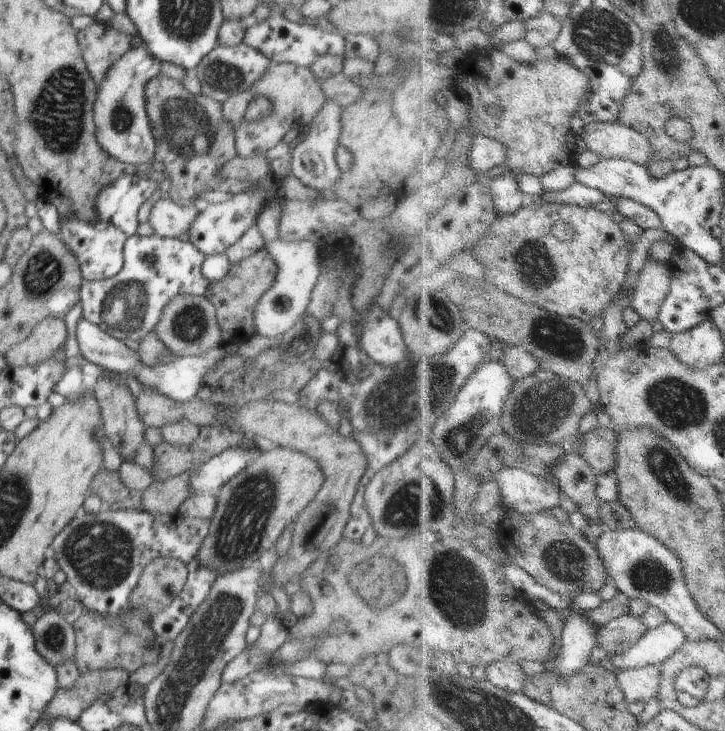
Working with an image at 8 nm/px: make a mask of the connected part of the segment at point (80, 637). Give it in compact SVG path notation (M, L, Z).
M160 557L143 568L132 596L130 608L119 615L99 615L85 610L73 623L76 650L74 662L81 674L100 668L122 668L128 673L143 664L156 664L160 658L160 643L150 628L150 616L170 606L182 592L187 581L187 566L174 557Z

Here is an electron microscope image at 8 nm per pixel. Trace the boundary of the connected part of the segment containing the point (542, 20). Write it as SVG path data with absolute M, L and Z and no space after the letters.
M547 10L540 18L531 18L526 22L525 39L535 48L554 46L562 34L564 23L558 16Z

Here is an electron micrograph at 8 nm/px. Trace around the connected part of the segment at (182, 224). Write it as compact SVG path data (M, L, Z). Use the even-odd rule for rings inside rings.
M168 197L161 198L152 206L149 222L158 236L178 238L180 234L188 232L196 216L200 214L202 204L194 206L178 206Z

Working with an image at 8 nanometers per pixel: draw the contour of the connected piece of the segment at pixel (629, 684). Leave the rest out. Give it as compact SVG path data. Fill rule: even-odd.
M660 665L621 671L617 675L630 705L638 700L652 700L660 695L662 686Z

